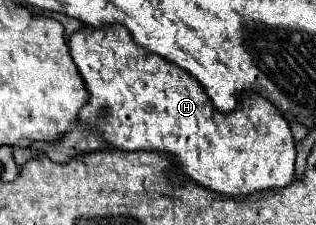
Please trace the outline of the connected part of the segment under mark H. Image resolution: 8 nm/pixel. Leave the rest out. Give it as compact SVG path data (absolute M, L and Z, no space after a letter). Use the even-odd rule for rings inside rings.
M119 25L83 27L69 37L71 57L87 85L89 101L81 109L81 119L97 129L107 143L123 151L169 151L175 155L179 169L189 175L197 185L213 189L223 195L249 195L263 189L279 189L291 183L295 175L295 141L287 119L259 93L243 93L241 107L223 113L215 109L203 87L187 71L153 55L133 43L129 31ZM101 107L107 107L107 115L101 117Z

